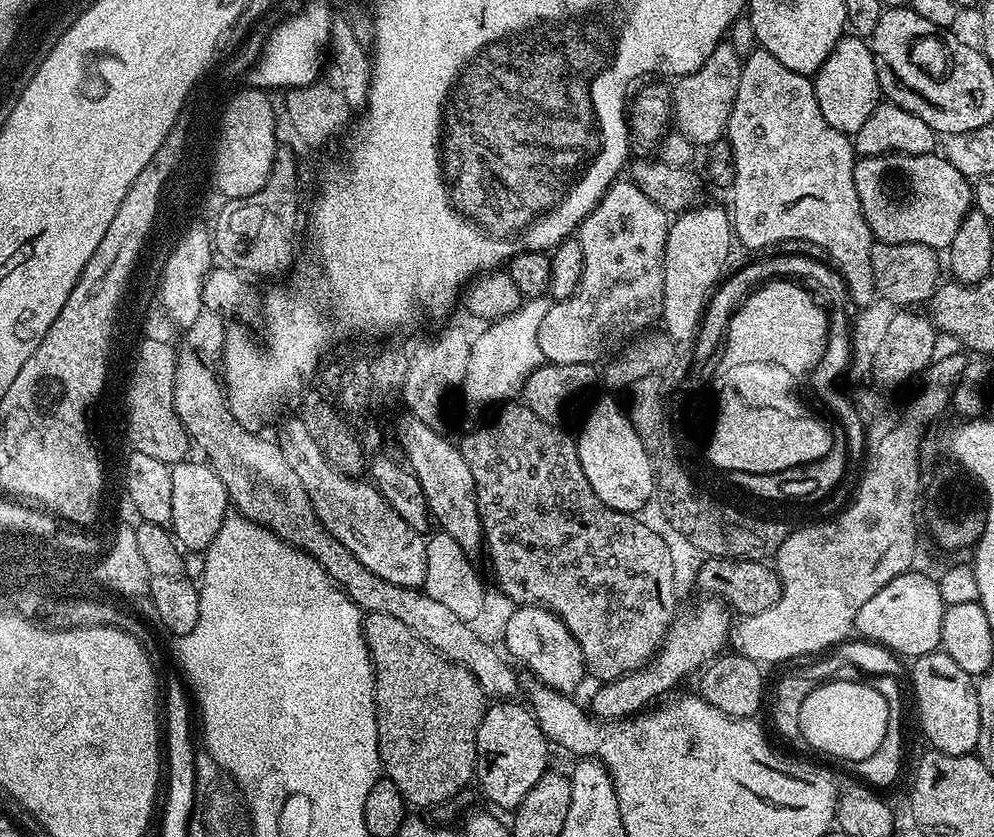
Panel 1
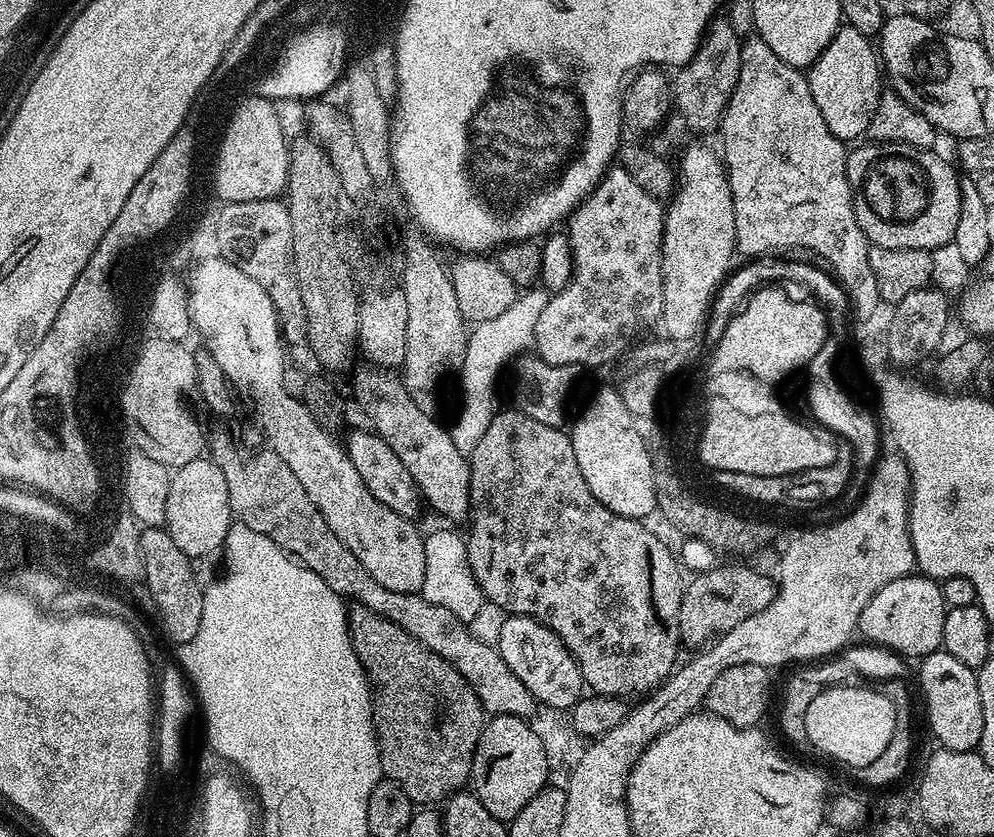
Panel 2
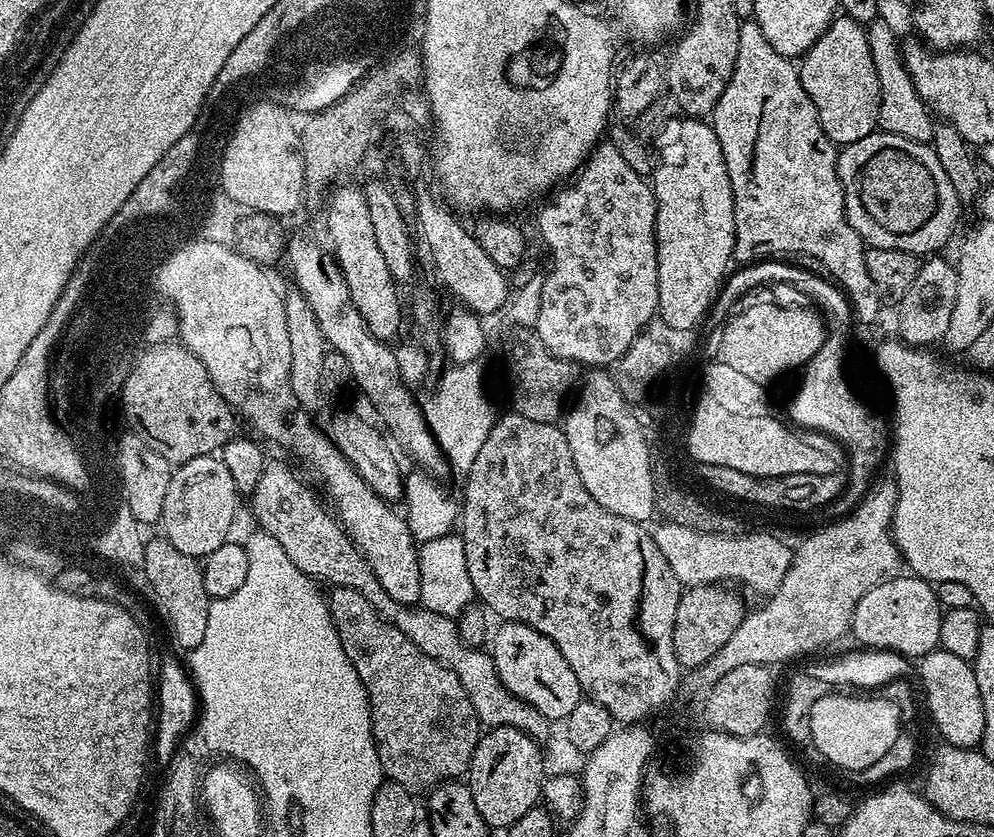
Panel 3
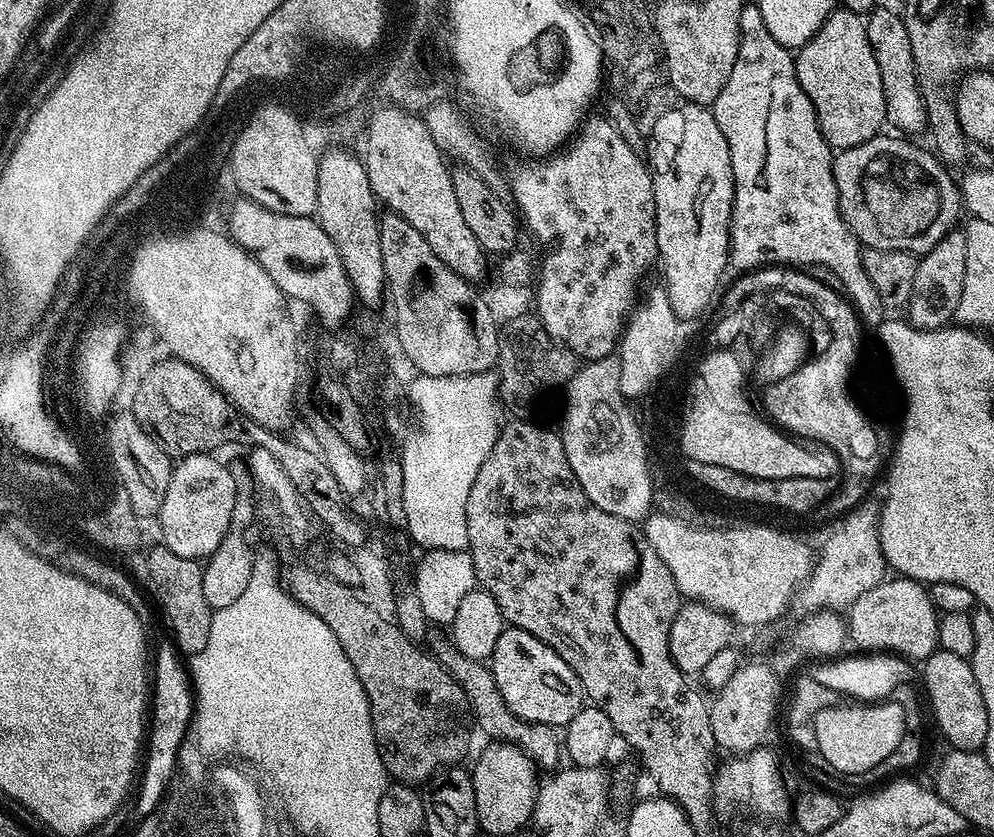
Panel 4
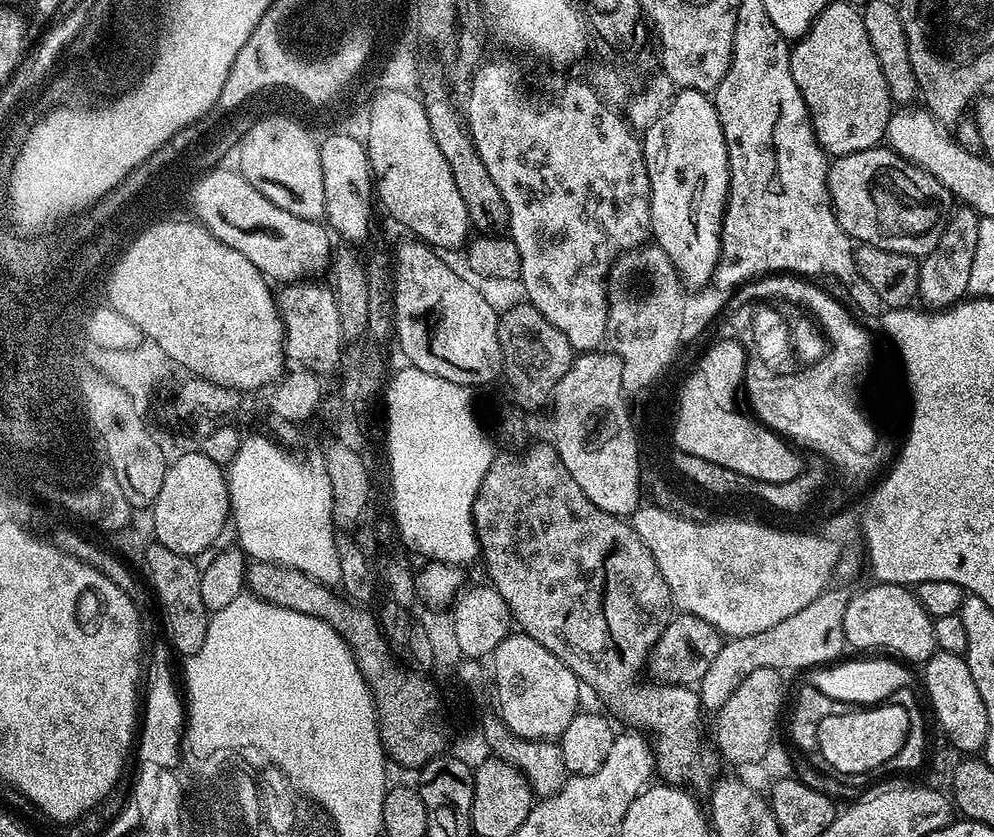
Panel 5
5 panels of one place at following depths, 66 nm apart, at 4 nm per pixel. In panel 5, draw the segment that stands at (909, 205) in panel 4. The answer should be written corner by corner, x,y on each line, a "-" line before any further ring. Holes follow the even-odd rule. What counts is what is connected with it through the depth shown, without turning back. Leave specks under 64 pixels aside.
887,146
835,157
828,165
828,193
832,199
832,208
836,211
837,222
853,241
917,258
928,256
930,250
938,246
938,238
942,238
942,230
954,208
952,193
946,190
946,186
942,186
942,182
938,182
938,178
934,178
934,174
911,164

